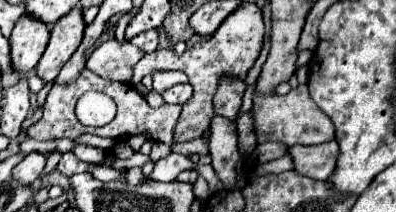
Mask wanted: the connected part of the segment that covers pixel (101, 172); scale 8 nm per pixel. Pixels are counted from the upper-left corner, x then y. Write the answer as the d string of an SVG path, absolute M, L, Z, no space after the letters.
M87 165L87 169L101 181L111 181L119 177L119 171L115 171L113 167L105 167L105 165Z

